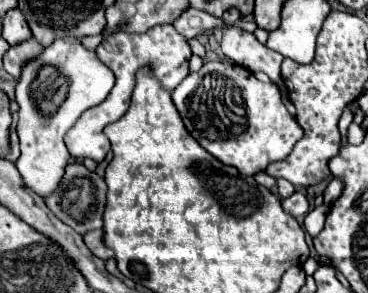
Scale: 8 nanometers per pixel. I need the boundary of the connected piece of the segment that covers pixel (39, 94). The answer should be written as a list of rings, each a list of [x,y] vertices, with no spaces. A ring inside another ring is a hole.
[[[56,38],[56,42],[42,50],[40,58],[34,58],[34,62],[24,64],[24,72],[16,86],[16,102],[20,106],[16,132],[22,152],[16,160],[16,168],[20,170],[24,184],[38,196],[46,198],[48,194],[52,194],[64,176],[64,168],[70,158],[64,146],[64,134],[74,126],[82,112],[104,102],[112,86],[112,70],[104,66],[104,62],[100,62],[94,50],[86,50],[82,46],[82,40],[78,38]],[[48,66],[52,66],[58,74],[46,82],[40,82],[38,74]],[[42,108],[56,110],[44,114]]]

